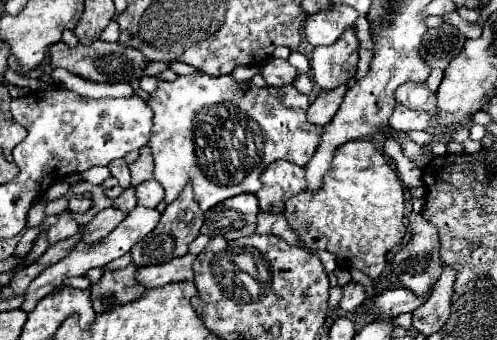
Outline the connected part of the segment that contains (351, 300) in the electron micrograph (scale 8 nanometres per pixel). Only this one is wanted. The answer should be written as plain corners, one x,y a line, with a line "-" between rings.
348,283
342,287
342,291
344,291
344,295
340,301
340,309
344,309
344,311
354,311
366,299
366,289
358,283

